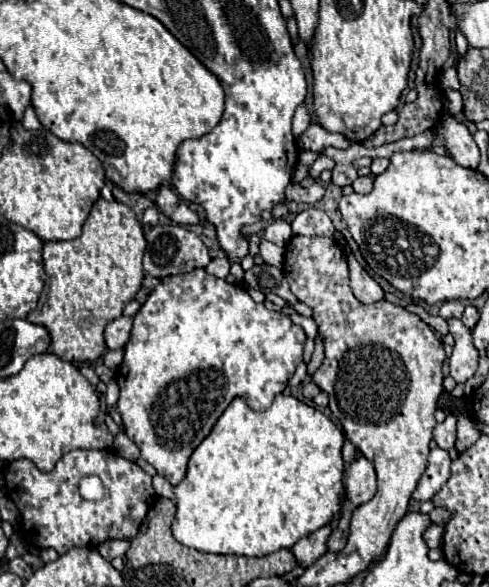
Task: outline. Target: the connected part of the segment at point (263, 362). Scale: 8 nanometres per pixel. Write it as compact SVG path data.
M197 268L189 274L177 274L177 276L169 276L169 278L161 278L159 286L149 294L147 302L141 306L141 310L135 314L133 318L133 330L131 330L131 338L129 342L125 344L125 356L123 356L123 362L119 366L119 372L115 374L117 378L117 384L119 384L119 400L115 404L115 410L121 414L123 418L123 428L125 428L125 434L137 444L139 452L141 452L141 458L147 460L159 476L167 478L171 482L171 486L177 486L183 478L185 478L185 472L187 472L187 462L189 462L189 456L193 454L193 450L209 436L209 432L213 430L215 422L219 420L219 416L225 412L225 408L231 404L233 398L241 398L245 400L245 404L259 412L259 410L265 410L271 406L273 398L277 394L281 394L285 388L287 388L287 380L291 378L291 374L295 372L297 364L301 362L303 358L303 348L305 348L305 332L301 330L301 326L293 324L289 320L289 316L281 314L281 312L271 312L267 310L263 304L257 304L253 302L253 298L247 294L247 290L243 286L237 286L237 284L229 284L227 280L221 280L221 278L215 278L211 274L207 274L203 268Z

